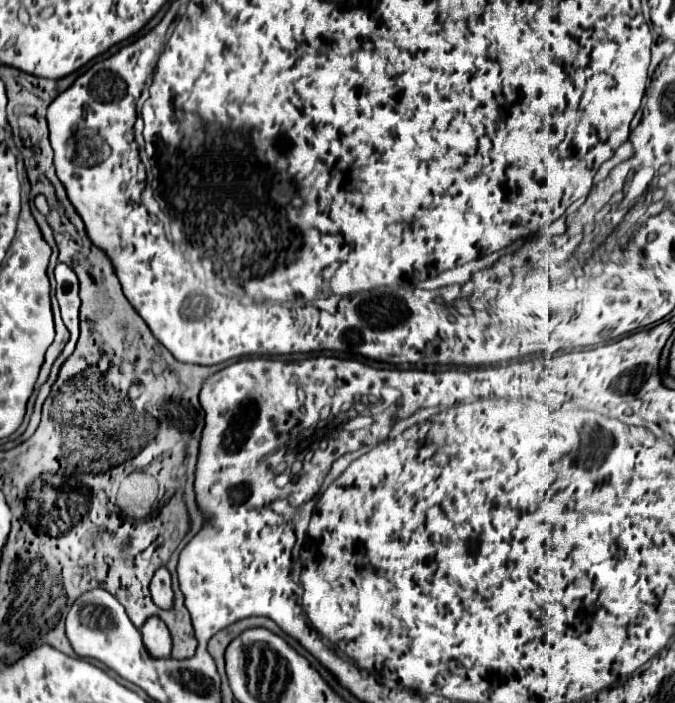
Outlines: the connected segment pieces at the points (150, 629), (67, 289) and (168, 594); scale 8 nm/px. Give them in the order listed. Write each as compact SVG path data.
M158 617L146 621L146 627L142 627L142 639L154 659L170 659L172 657L170 631L168 631L166 623L162 623Z
M58 263L54 273L56 273L56 299L58 299L58 305L62 311L62 321L64 321L66 329L70 331L70 341L66 343L66 347L60 355L60 359L64 361L72 353L72 349L78 341L78 309L80 309L78 277L64 263Z
M160 567L154 577L152 577L152 601L160 607L160 609L172 609L174 605L174 591L172 591L172 581L170 581L170 573L166 567Z

